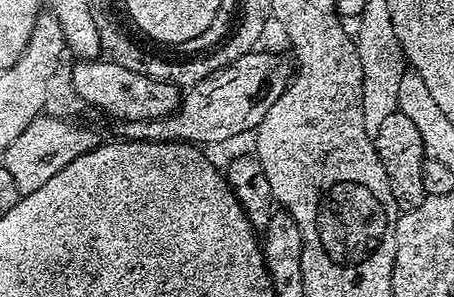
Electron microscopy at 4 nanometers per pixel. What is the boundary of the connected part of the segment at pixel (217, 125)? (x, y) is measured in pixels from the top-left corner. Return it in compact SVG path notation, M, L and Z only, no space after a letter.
M263 49L249 51L209 79L200 81L181 96L178 110L159 119L127 122L125 138L147 143L189 141L194 145L222 143L234 139L245 131L253 132L264 121L264 113L276 105L279 89L285 88L288 75L274 71L274 59Z

